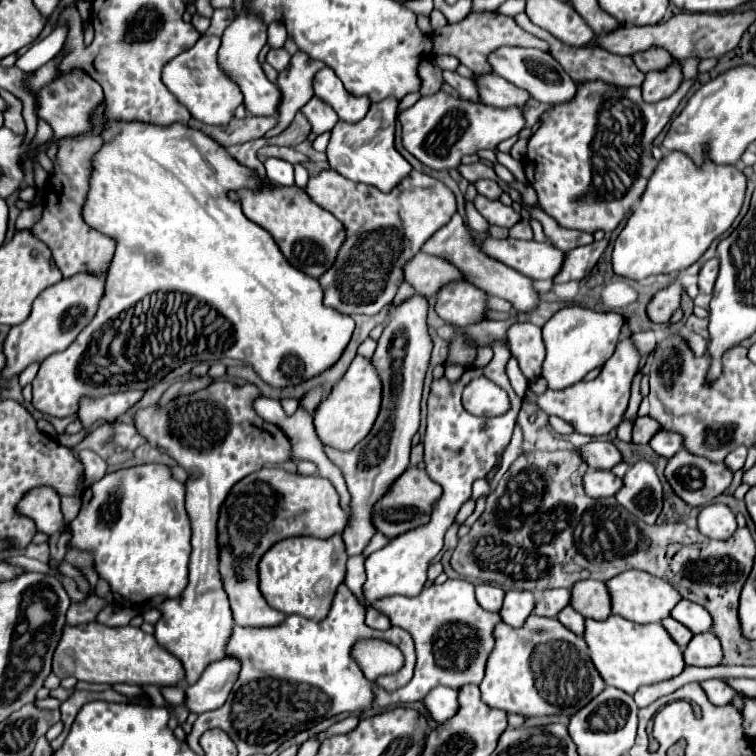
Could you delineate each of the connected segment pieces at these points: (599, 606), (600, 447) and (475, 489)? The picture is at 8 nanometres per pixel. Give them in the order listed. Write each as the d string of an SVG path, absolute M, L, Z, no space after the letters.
M580 580L570 590L570 606L584 618L604 620L610 616L610 596L604 582Z
M598 440L586 446L580 446L578 454L586 460L588 468L594 468L594 470L610 470L614 464L622 460L620 452L612 442L598 442Z
M478 479L472 486L472 498L475 502L482 496L489 496L491 493L490 485L484 479Z

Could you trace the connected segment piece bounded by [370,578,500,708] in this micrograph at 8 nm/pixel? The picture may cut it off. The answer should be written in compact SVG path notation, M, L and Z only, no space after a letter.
M448 578L444 584L432 584L424 588L418 596L390 596L386 600L376 600L372 604L376 610L384 612L390 618L392 626L398 626L416 642L416 672L414 678L394 692L380 688L374 680L372 692L374 702L380 708L400 706L422 700L432 688L448 686L460 690L466 684L480 684L484 676L484 666L488 654L494 648L492 630L500 622L498 612L486 612L474 598L474 584L468 580Z

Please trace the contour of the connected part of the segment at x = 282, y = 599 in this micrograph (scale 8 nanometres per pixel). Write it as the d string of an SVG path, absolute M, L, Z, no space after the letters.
M342 534L330 536L330 538L286 538L276 542L260 560L260 590L268 604L284 614L300 614L310 620L322 620L328 614L332 596L318 596L314 592L314 586L318 580L326 578L330 582L330 590L334 592L338 584L344 582L346 574L346 552Z

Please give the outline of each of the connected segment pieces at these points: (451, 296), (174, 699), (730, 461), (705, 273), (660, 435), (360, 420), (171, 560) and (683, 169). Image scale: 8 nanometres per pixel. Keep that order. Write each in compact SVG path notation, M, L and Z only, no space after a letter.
M452 280L446 288L442 288L442 292L438 292L434 310L444 322L466 326L484 318L486 298L488 296L476 286L462 280Z
M164 686L160 692L170 704L184 704L184 686Z
M740 446L740 448L736 448L732 454L728 454L726 456L726 460L724 460L724 464L728 466L728 470L732 470L732 472L738 472L742 466L744 466L744 460L746 460L746 446Z
M710 258L708 262L702 264L700 274L698 274L698 288L700 288L700 292L712 294L712 288L714 288L716 276L718 276L718 264L720 264L718 258Z
M658 430L650 440L650 448L664 458L672 458L682 448L682 436L676 432Z
M356 356L350 368L346 370L346 374L334 384L326 400L322 400L312 414L314 430L318 434L320 444L332 446L334 450L342 450L342 452L348 452L350 448L354 448L370 432L378 416L380 394L382 394L382 386L374 366L370 364L368 358Z
M142 464L104 474L98 482L82 492L82 510L70 522L72 546L94 552L96 572L108 580L112 592L132 602L132 598L150 600L158 594L178 596L188 584L190 558L190 520L184 508L184 484L174 480L170 466Z
M682 152L666 154L654 174L648 180L646 192L640 196L632 216L628 218L624 230L618 234L612 252L612 270L614 274L628 278L628 280L644 280L648 276L658 274L676 274L682 268L692 266L708 246L722 236L732 222L736 220L746 192L746 176L734 166L718 166L714 162L706 162L704 166L696 168L694 162Z

